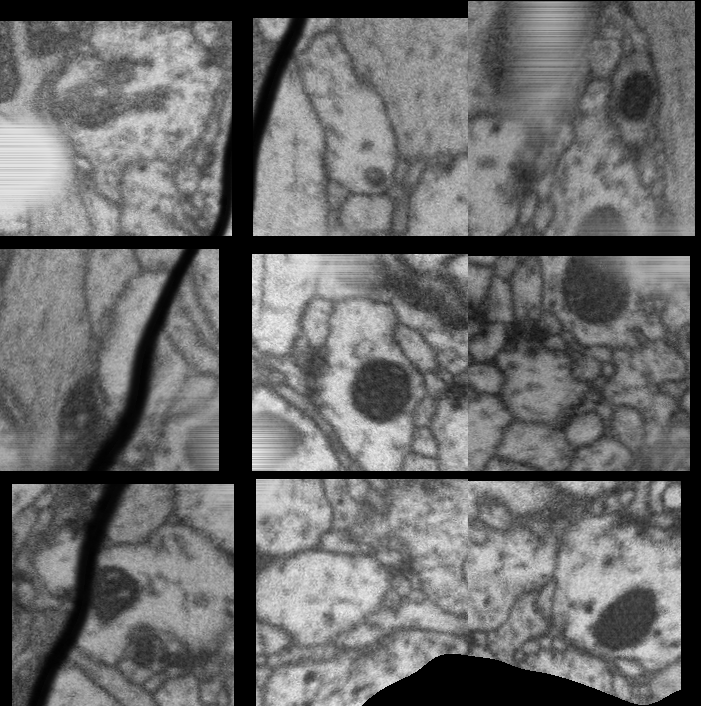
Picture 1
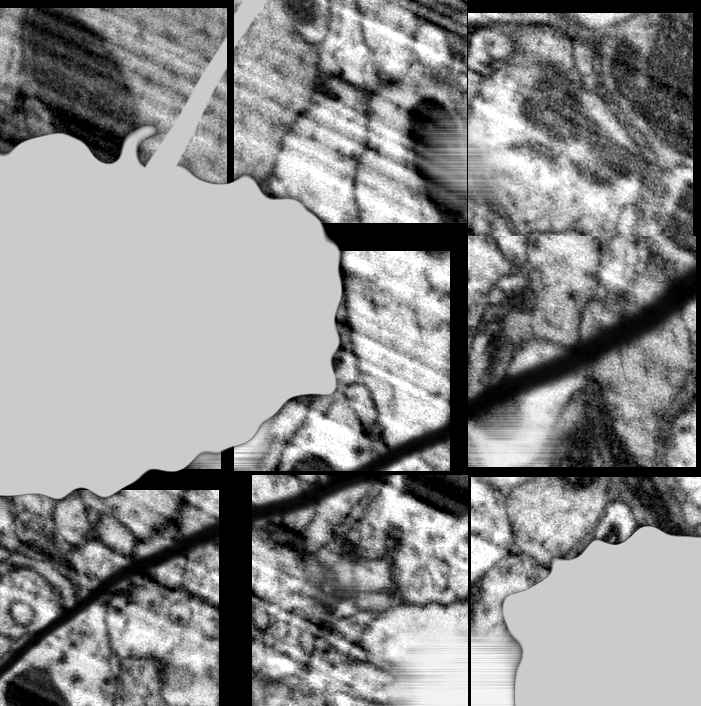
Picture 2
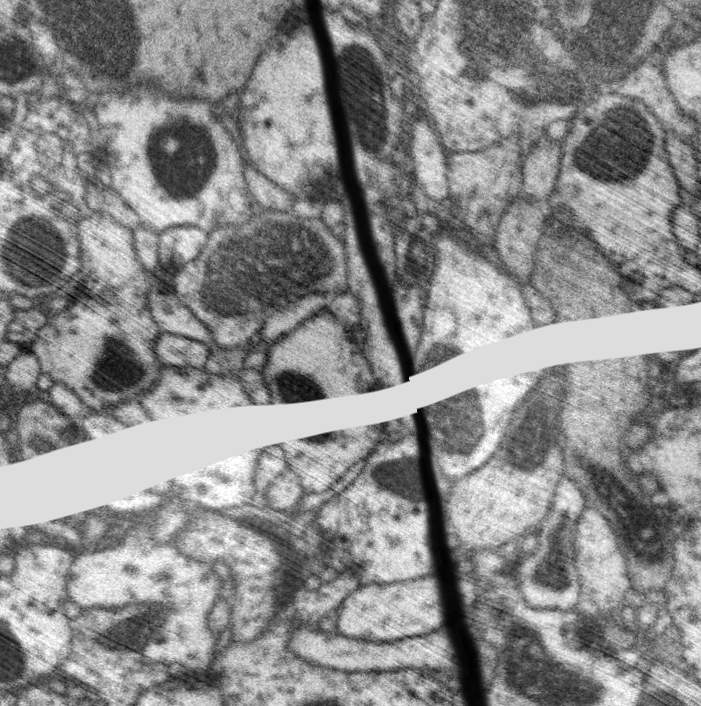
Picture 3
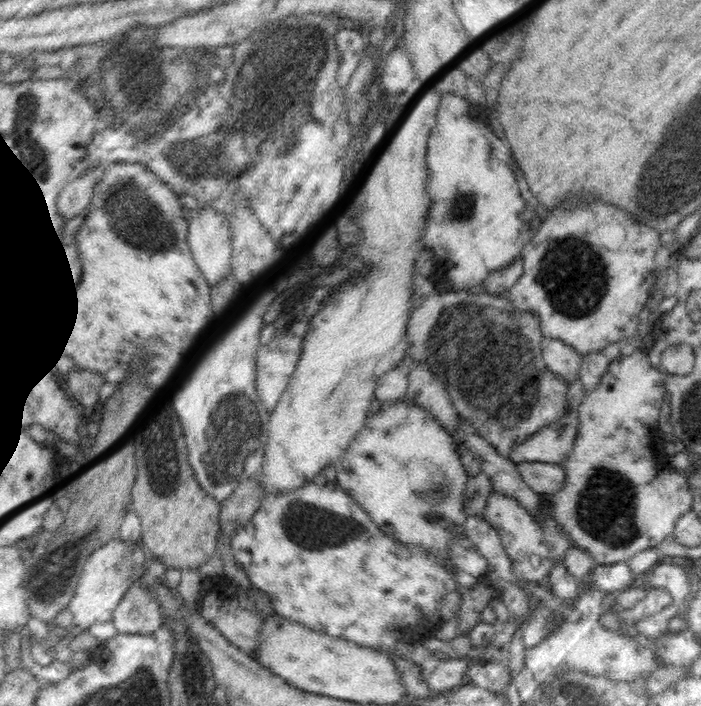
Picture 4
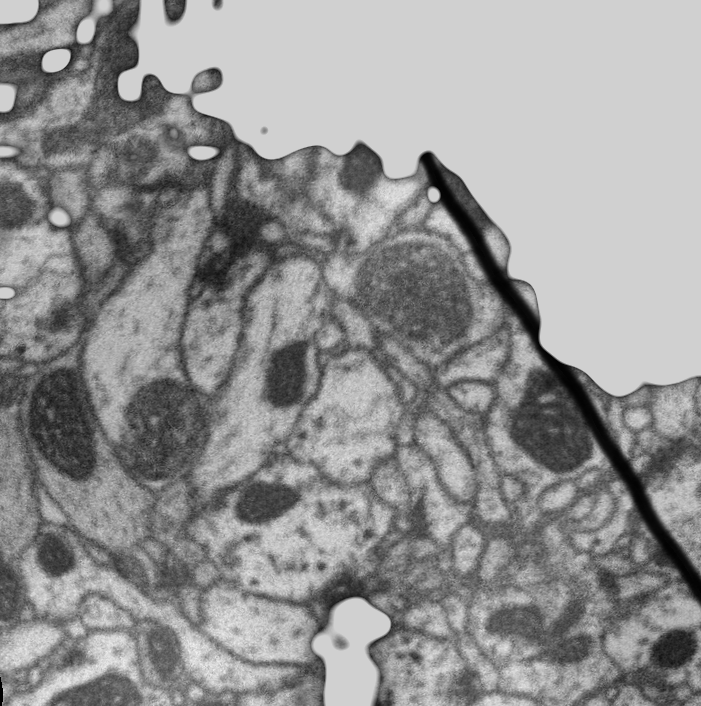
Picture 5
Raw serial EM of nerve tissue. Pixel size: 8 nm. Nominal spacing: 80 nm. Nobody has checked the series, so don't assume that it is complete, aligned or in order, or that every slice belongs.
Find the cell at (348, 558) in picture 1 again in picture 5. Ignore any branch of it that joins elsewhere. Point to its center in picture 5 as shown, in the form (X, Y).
(263, 631)

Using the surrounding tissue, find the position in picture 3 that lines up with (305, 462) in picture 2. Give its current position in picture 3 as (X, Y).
(288, 367)

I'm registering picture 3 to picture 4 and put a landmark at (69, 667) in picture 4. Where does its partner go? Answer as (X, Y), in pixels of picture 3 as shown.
(618, 645)

